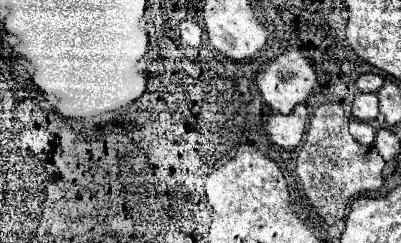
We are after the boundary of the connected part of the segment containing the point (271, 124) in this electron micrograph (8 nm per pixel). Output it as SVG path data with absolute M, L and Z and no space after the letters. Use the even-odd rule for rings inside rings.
M298 104L290 114L272 114L266 122L266 132L272 142L284 150L294 150L304 134L308 112L304 104Z

